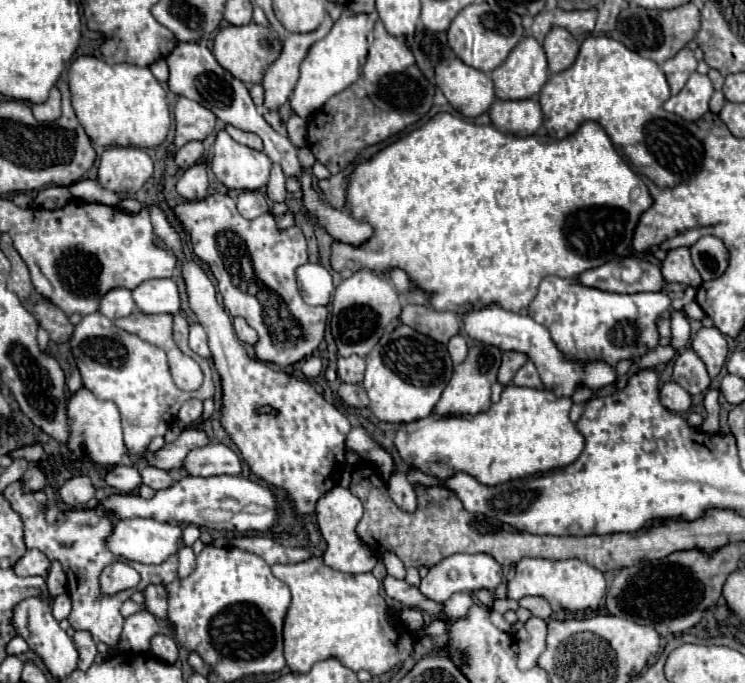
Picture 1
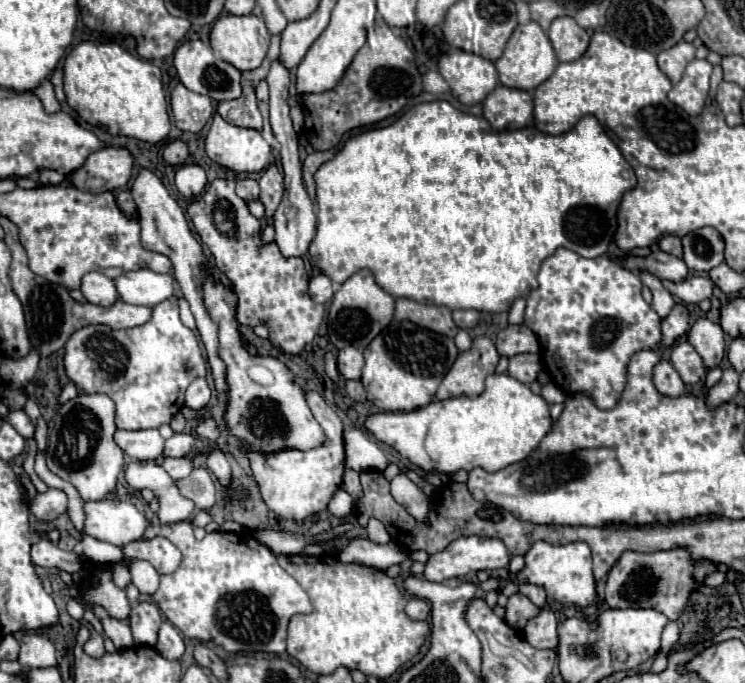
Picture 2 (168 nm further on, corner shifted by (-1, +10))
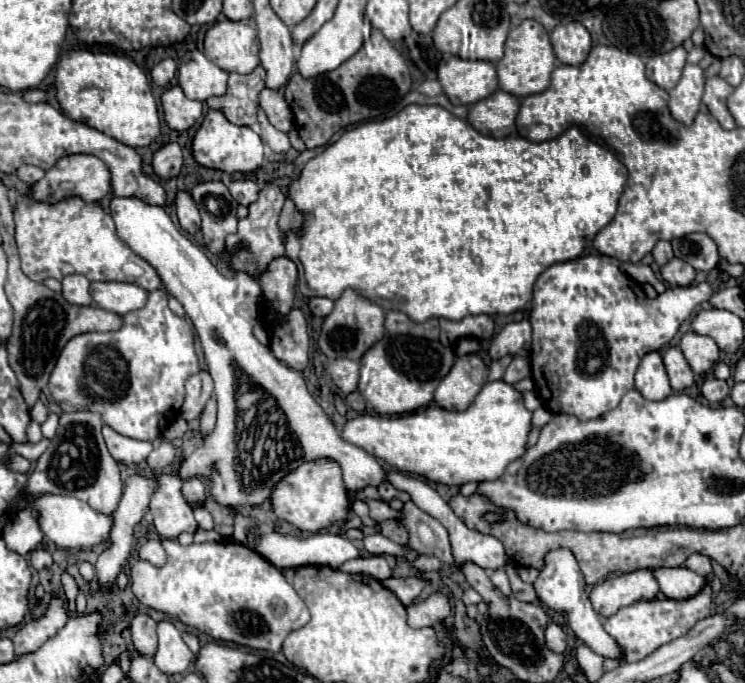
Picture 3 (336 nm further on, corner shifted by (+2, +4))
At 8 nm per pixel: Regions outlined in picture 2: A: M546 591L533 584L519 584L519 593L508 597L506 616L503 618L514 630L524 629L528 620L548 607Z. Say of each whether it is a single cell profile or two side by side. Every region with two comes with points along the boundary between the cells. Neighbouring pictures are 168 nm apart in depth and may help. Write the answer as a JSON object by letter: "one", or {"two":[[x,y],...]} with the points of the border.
{"A":{"two":[[519,593],[523,593],[541,608]]}}

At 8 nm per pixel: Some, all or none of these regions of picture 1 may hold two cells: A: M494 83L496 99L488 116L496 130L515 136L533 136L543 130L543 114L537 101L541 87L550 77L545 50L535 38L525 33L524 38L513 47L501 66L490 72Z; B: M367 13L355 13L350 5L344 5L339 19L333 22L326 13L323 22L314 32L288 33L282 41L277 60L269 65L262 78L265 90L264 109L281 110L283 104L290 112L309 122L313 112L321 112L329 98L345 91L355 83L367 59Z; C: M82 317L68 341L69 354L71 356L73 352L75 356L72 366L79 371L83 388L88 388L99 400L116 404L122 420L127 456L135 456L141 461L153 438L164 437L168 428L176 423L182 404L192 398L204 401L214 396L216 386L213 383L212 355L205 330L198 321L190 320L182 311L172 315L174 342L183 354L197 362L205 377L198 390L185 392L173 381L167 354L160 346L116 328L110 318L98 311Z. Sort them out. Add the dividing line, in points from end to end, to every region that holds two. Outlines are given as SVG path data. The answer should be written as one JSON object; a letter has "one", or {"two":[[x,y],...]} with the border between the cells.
{"A":{"two":[[536,98],[516,99],[496,99]]},"B":{"two":[[334,22],[328,32],[308,50],[302,60],[298,78],[287,99],[288,103]]},"C":{"two":[[190,320],[187,344],[195,352],[210,360]]}}

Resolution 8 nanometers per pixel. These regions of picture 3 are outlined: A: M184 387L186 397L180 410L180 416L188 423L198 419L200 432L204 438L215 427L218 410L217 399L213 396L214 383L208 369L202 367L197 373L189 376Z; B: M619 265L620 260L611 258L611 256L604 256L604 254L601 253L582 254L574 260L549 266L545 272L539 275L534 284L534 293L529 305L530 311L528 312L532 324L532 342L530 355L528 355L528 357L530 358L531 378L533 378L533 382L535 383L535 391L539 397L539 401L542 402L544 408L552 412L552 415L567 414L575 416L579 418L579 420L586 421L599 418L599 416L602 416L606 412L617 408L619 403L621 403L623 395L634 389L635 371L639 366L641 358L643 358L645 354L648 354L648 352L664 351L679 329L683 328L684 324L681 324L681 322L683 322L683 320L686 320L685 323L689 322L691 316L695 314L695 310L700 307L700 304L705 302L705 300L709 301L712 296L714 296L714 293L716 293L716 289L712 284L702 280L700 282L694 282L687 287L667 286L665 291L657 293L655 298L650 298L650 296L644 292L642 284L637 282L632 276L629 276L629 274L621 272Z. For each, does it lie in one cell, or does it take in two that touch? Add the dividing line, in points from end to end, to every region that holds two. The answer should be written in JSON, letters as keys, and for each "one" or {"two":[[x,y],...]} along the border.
{"A":{"two":[[213,396],[205,403],[198,419]]},"B":"one"}

